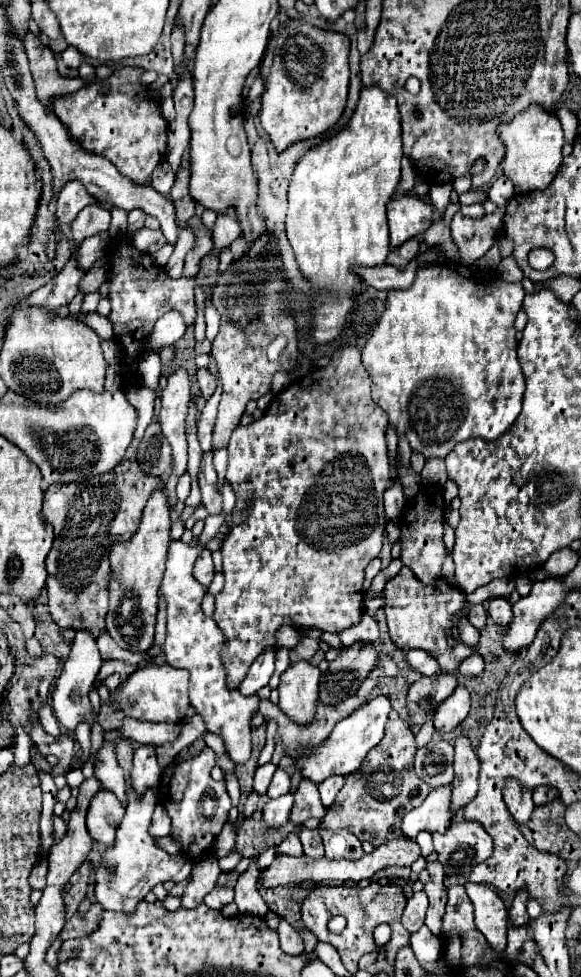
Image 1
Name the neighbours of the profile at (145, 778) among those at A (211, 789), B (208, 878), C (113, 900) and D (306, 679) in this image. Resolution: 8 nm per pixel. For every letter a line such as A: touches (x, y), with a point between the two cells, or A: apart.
A: touches (160, 779)
B: apart
C: touches (135, 792)
D: apart

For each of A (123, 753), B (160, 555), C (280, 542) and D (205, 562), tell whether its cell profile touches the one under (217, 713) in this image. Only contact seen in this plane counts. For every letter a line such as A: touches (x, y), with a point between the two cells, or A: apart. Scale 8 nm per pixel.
A: apart
B: touches (165, 566)
C: touches (219, 655)
D: touches (193, 568)

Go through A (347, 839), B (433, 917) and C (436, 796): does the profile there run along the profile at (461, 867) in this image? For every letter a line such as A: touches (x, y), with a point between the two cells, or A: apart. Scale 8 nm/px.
A: apart
B: touches (443, 867)
C: touches (443, 832)

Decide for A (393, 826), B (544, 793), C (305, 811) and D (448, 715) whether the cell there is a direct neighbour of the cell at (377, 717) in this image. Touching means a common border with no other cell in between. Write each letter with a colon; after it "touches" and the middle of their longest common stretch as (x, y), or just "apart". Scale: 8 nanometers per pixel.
A: touches (370, 751)
B: apart
C: touches (311, 781)
D: apart

